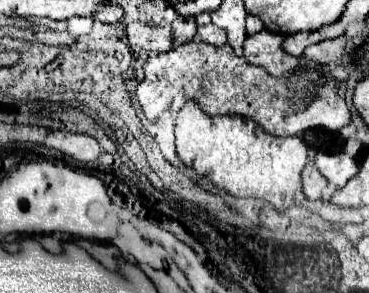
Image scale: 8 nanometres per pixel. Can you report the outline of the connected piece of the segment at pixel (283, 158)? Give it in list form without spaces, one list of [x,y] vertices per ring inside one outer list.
[[[194,99],[186,101],[184,107],[180,109],[178,117],[176,117],[176,151],[178,151],[180,159],[182,159],[186,165],[190,165],[190,167],[196,169],[198,175],[208,175],[218,187],[222,187],[224,191],[232,193],[234,197],[258,197],[258,199],[264,199],[264,201],[272,203],[278,211],[286,211],[290,205],[294,205],[296,191],[302,189],[302,177],[300,177],[300,173],[302,173],[304,165],[308,163],[308,145],[306,145],[306,141],[304,141],[302,137],[276,137],[276,135],[270,135],[270,133],[262,131],[262,127],[258,127],[258,123],[252,123],[252,119],[246,119],[246,117],[242,117],[242,115],[222,115],[222,117],[216,115],[216,117],[208,117],[208,115],[202,111],[202,107],[198,107],[198,103],[194,103]]]

